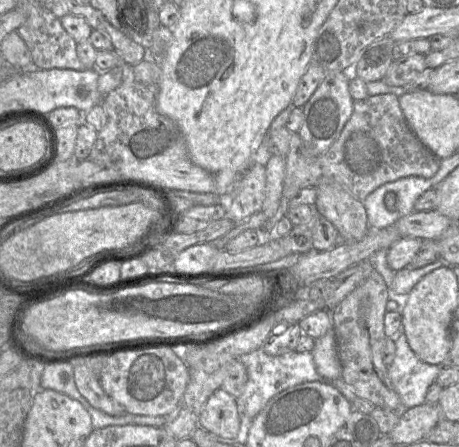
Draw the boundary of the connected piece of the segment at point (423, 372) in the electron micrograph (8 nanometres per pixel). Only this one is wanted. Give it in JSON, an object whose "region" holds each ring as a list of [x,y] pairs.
{"region":[[[403,331],[389,338],[395,342],[396,352],[388,366],[388,374],[403,409],[424,404],[427,390],[435,382],[441,366],[419,359],[410,348]]]}

